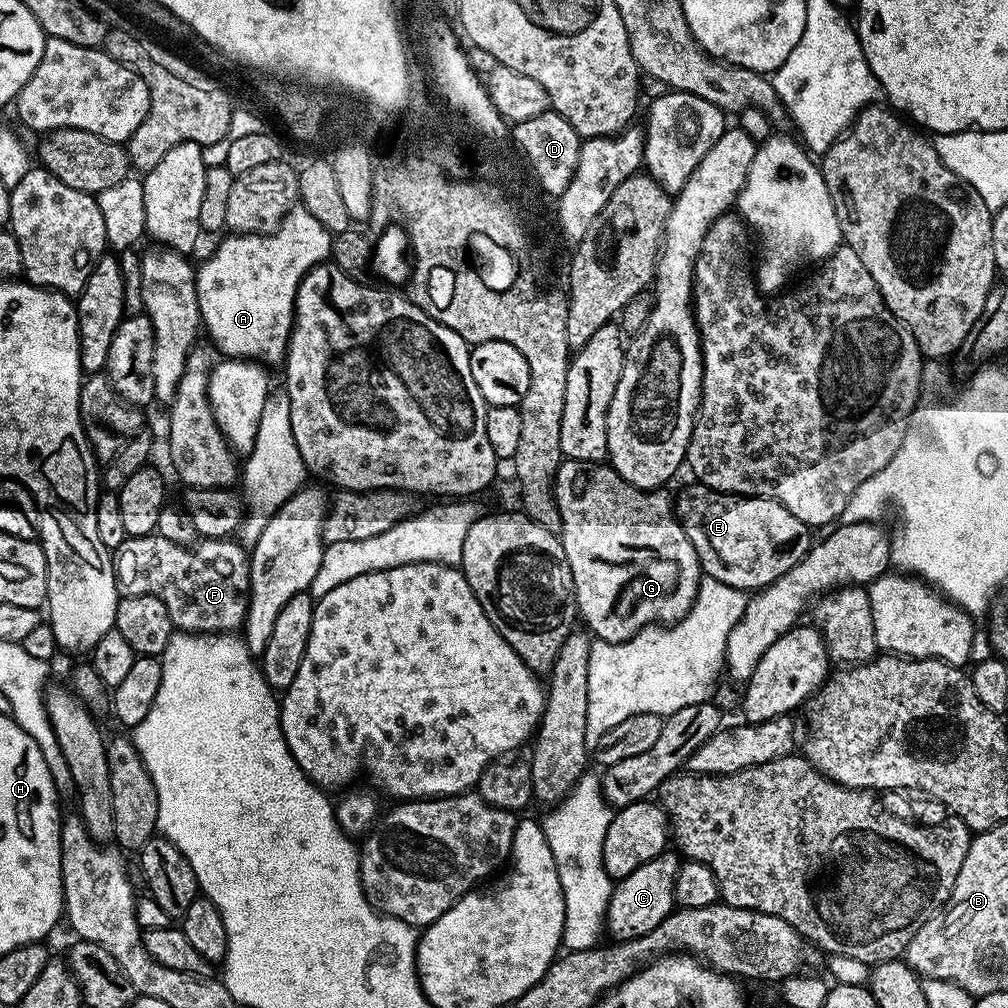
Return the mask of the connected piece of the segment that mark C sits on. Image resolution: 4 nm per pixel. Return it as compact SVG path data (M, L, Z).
M665 850L650 862L638 866L638 870L631 872L613 887L606 917L606 932L612 935L613 941L633 940L642 934L650 934L658 922L674 911L674 882L681 863L681 857L675 851Z

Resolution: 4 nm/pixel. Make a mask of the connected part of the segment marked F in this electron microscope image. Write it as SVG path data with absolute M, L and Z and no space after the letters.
M171 535L129 536L112 552L112 573L116 579L116 590L120 596L154 594L166 602L170 618L182 632L230 632L243 629L248 613L248 591L250 590L249 553L235 539L201 539L191 547L181 544Z

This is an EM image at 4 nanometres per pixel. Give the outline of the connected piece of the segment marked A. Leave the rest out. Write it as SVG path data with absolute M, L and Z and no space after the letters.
M293 206L288 213L282 218L282 222L276 227L275 232L268 233L267 236L242 236L239 234L228 234L228 237L217 246L212 252L212 257L196 268L196 293L198 294L198 306L200 307L200 319L202 321L203 331L212 335L211 343L224 351L223 355L228 358L247 358L250 361L257 361L264 366L270 364L279 365L285 359L288 351L288 340L292 336L292 320L296 317L296 295L298 294L298 286L302 282L302 278L316 265L325 263L332 255L333 233L326 230L326 226L322 226L322 222L318 222L318 218L314 218L314 214L310 214L310 210L306 210L302 206Z

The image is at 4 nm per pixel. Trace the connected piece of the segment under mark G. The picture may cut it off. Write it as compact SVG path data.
M565 459L561 463L560 469L556 472L554 477L554 495L564 523L563 535L565 537L572 536L572 544L571 540L565 543L564 549L566 550L566 562L570 562L570 574L574 578L576 611L583 627L597 640L605 640L611 644L621 644L630 638L634 638L634 634L638 634L643 628L656 625L674 625L688 613L690 606L696 601L696 595L700 589L700 581L702 579L700 559L690 542L690 538L686 538L686 530L682 530L680 521L676 518L673 501L670 496L668 500L666 493L667 491L664 490L648 491L635 488L633 484L626 482L626 478L619 476L611 466L604 462Z

